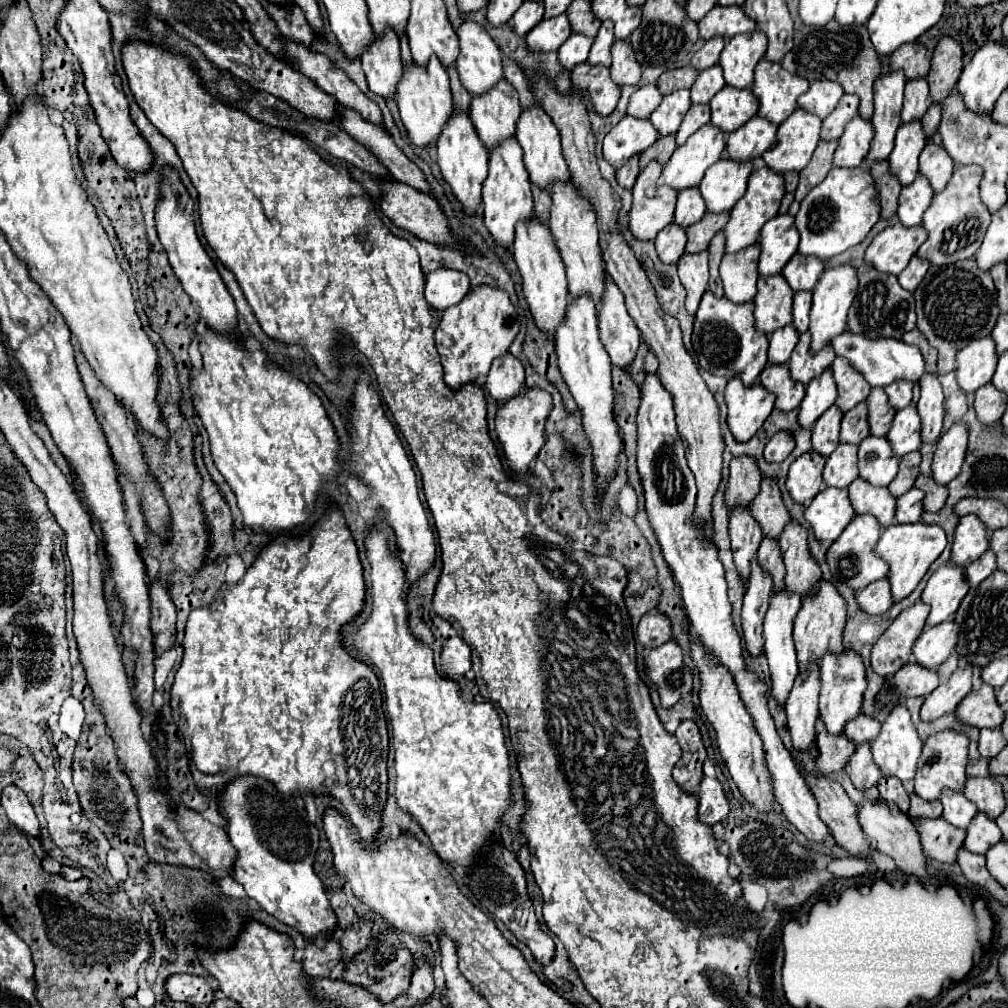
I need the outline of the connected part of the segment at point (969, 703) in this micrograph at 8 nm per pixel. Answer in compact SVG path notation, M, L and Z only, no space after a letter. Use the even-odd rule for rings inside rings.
M982 685L978 691L970 691L956 709L956 721L978 729L998 729L1004 721L1004 711L996 701L994 689Z

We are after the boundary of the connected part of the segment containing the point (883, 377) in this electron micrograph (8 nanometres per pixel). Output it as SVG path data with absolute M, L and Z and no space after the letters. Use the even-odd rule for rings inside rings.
M844 331L834 339L834 351L838 357L848 359L850 365L854 365L854 369L864 375L870 387L888 387L898 379L920 383L920 377L926 373L926 365L920 351L914 345L906 345L904 341L866 341L866 337L858 337L850 331Z

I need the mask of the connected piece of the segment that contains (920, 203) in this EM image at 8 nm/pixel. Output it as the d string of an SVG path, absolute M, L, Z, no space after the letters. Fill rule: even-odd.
M918 175L914 183L902 189L900 203L898 203L898 219L904 227L922 225L922 215L930 207L930 201L934 197L934 191L930 191L930 185L926 177Z

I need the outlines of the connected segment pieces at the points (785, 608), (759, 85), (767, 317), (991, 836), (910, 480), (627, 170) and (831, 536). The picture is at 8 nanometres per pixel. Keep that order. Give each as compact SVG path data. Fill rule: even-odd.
M786 591L778 593L778 597L772 597L770 601L770 609L766 613L766 621L764 621L764 653L768 659L768 667L770 667L770 679L772 679L772 699L778 703L778 707L784 707L790 695L790 689L794 685L794 679L798 675L798 665L796 665L796 651L794 651L794 663L790 661L790 649L794 649L792 643L792 627L794 627L794 617L800 609L802 601L798 595L788 595Z
M762 59L756 65L752 85L752 93L758 99L758 117L780 125L796 111L796 101L808 87L804 77L788 73L780 63Z
M760 277L758 293L754 297L754 317L756 329L764 335L774 333L774 329L782 329L790 325L790 305L794 293L790 293L790 285L782 281L782 277Z
M978 813L976 819L970 823L970 829L966 831L966 841L964 841L964 847L972 853L978 853L978 855L986 855L986 851L1000 843L1002 841L1002 831L1000 827L990 821L986 815Z
M912 451L900 459L900 471L898 471L896 479L888 485L888 491L894 497L900 497L908 489L912 489L916 477L918 477L918 465L920 465L920 453L918 451Z
M632 157L626 165L622 165L622 167L616 171L616 181L618 181L618 185L624 187L624 189L632 189L638 173L640 173L640 169L638 169L638 157Z
M824 489L804 511L804 519L812 527L820 543L834 543L854 517L846 489Z

